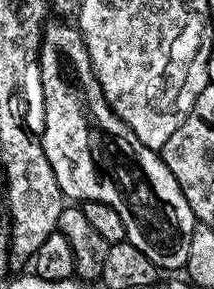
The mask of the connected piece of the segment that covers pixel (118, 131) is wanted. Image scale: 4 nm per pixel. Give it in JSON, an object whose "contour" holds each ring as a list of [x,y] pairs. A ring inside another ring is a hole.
{"contour":[[[67,20],[54,21],[45,24],[38,52],[37,74],[39,70],[43,94],[43,130],[40,139],[64,199],[79,204],[109,204],[109,208],[121,216],[121,224],[125,224],[126,241],[141,248],[141,252],[145,252],[145,256],[149,256],[149,260],[153,260],[160,271],[182,271],[189,260],[189,240],[193,240],[197,225],[195,213],[189,208],[189,200],[185,200],[173,172],[169,172],[162,157],[156,151],[145,148],[145,144],[141,144],[135,133],[111,110],[93,72],[87,45],[83,43],[83,33],[78,25]]]}

